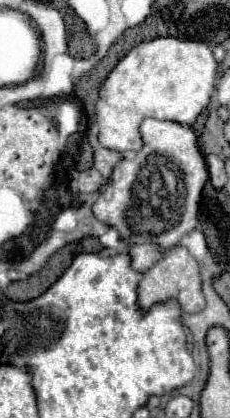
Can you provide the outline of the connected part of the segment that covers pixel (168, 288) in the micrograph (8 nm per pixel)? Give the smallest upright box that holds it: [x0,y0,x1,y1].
[139,246,205,314]

